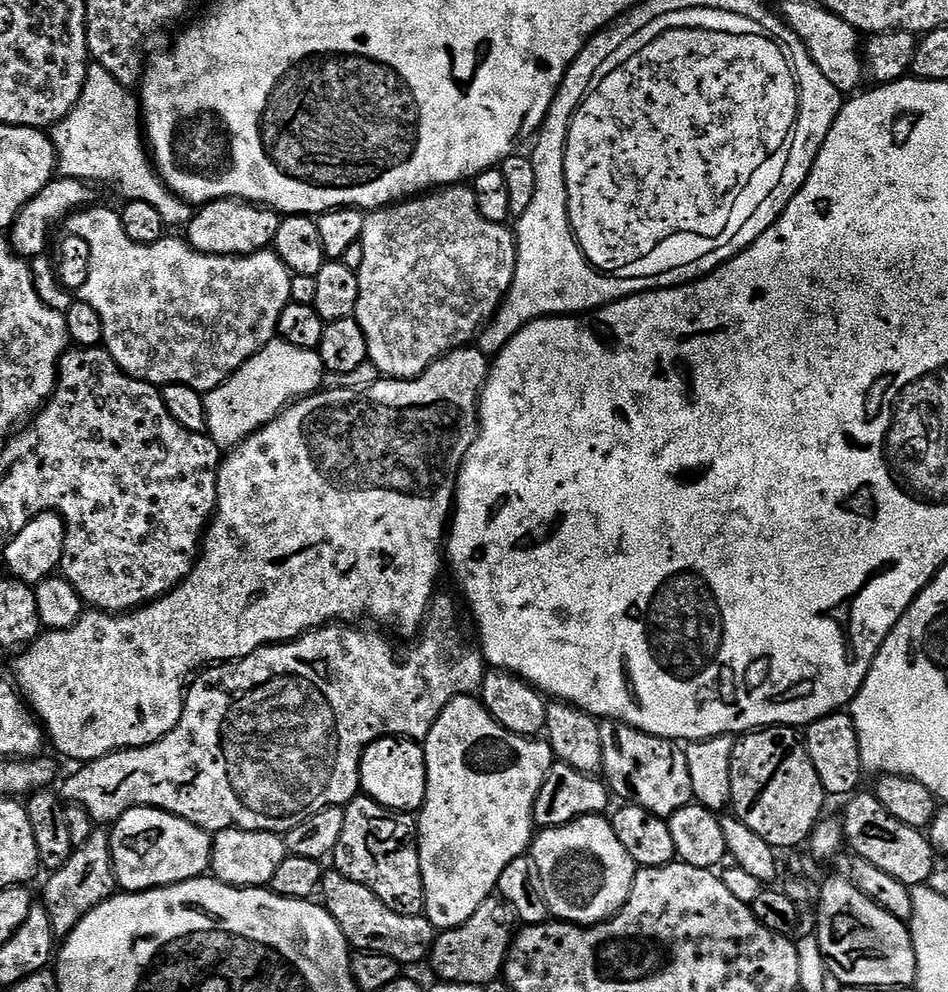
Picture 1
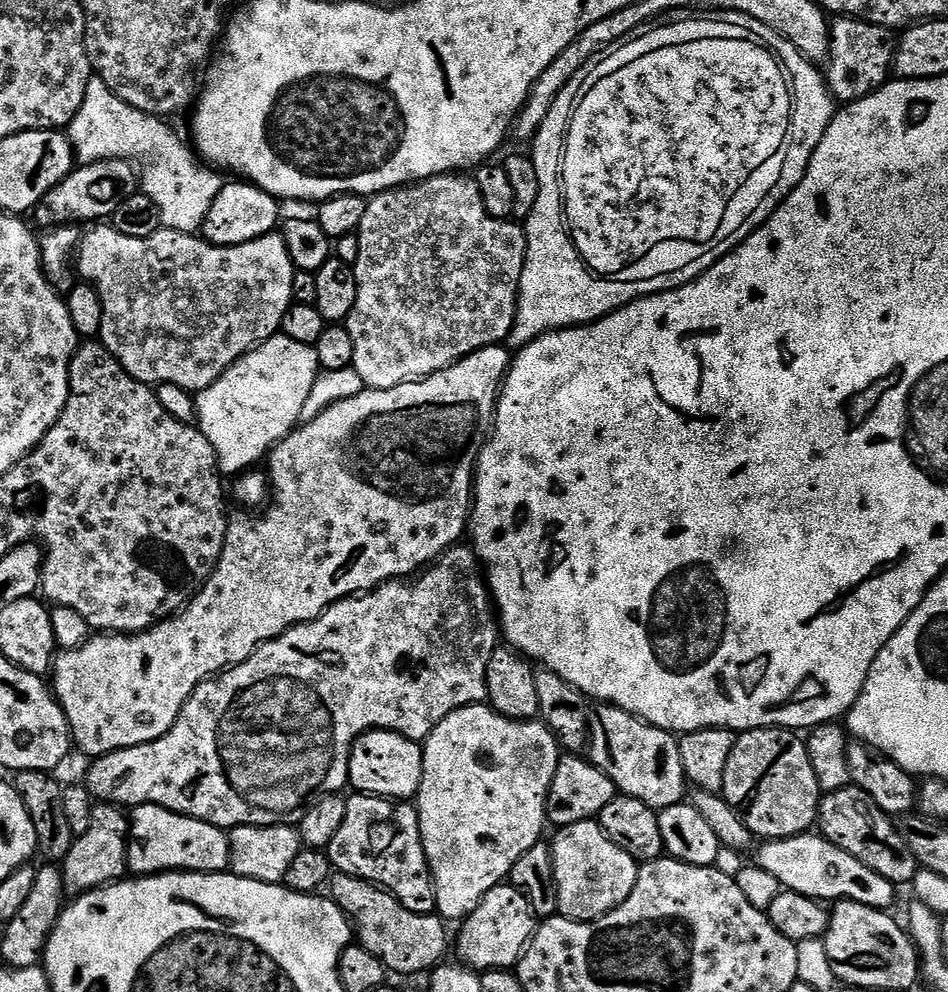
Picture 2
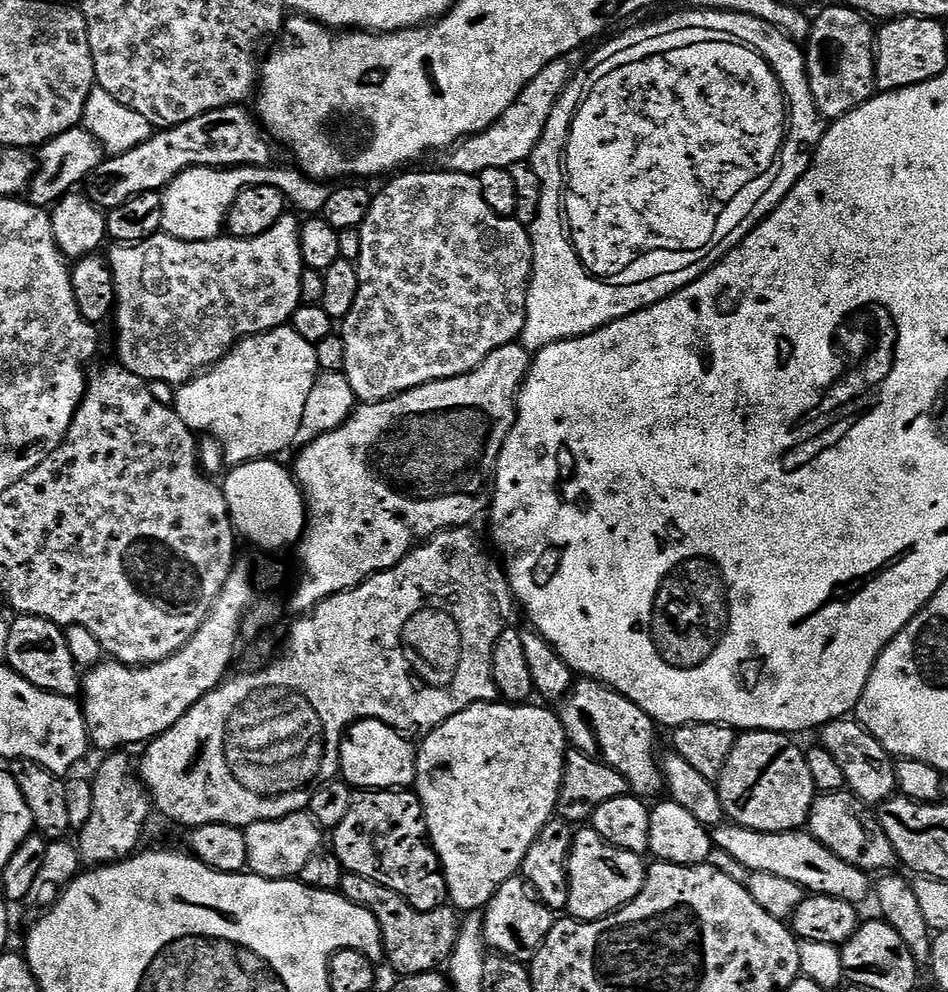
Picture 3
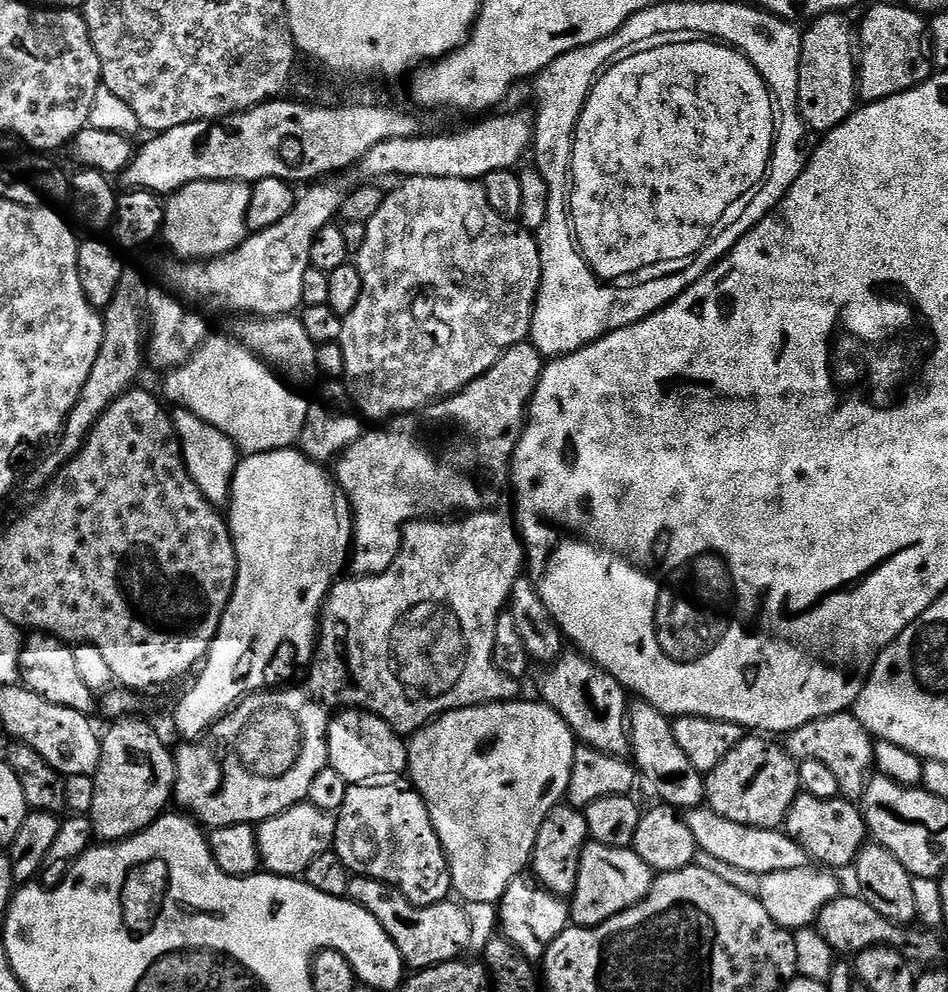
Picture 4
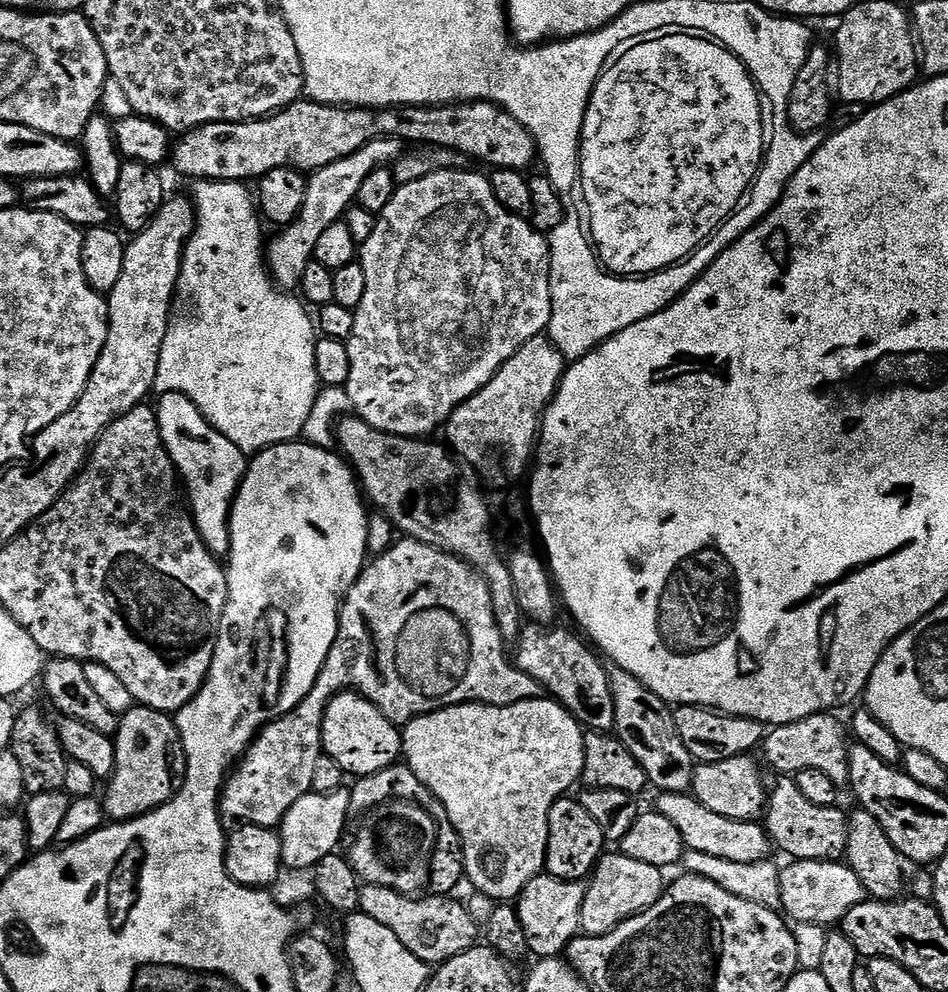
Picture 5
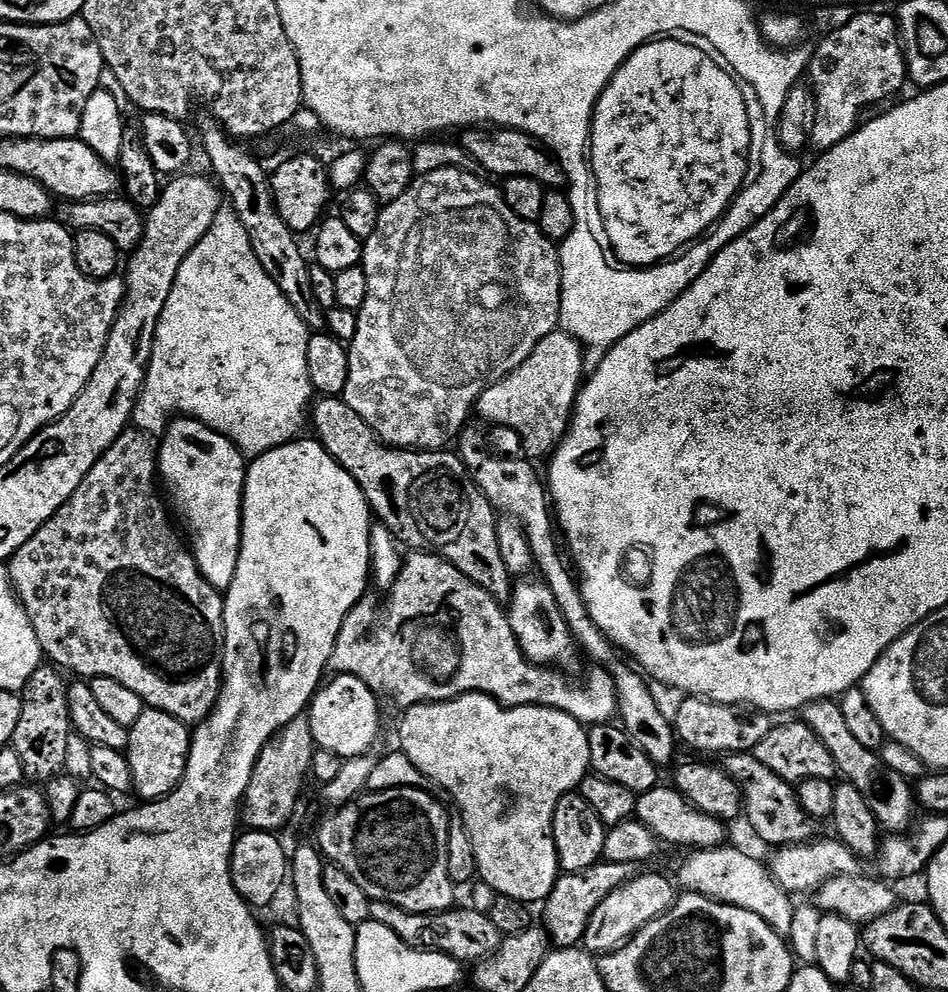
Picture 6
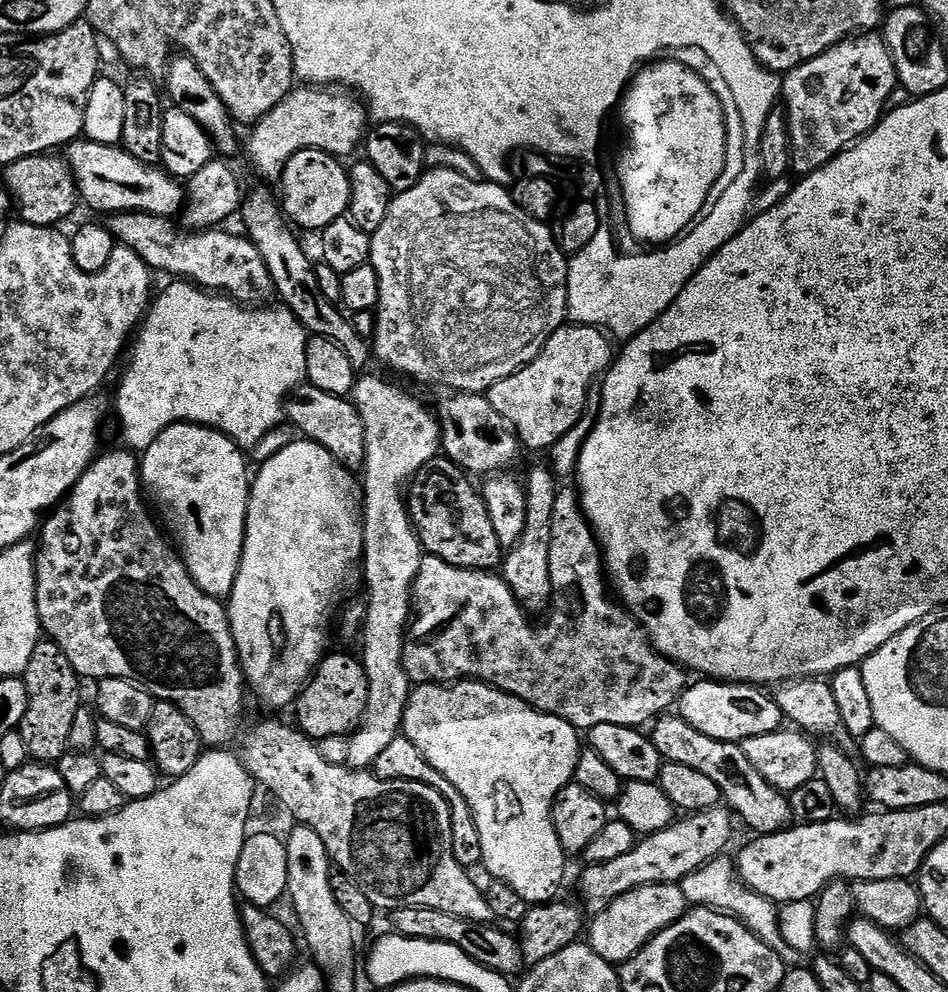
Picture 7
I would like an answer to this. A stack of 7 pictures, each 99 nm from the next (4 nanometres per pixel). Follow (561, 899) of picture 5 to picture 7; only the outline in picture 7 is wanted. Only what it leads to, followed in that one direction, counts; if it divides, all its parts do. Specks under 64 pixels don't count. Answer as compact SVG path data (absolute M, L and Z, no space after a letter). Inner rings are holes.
M724 806L711 808L709 812L688 814L666 830L637 839L630 854L622 854L622 858L614 858L614 862L587 865L580 876L579 903L583 911L594 917L602 914L610 902L635 888L647 884L679 884L725 851L724 847L732 840L732 820L733 813Z

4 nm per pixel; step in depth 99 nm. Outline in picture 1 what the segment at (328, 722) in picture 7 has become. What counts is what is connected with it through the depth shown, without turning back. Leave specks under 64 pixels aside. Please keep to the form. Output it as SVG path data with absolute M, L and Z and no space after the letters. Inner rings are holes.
M384 736L376 740L360 759L360 787L363 795L394 812L419 813L426 798L426 758L415 740Z

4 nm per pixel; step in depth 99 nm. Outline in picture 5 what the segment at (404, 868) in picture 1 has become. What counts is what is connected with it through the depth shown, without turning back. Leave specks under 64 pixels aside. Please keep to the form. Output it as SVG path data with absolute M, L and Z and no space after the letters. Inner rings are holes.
M404 762L391 764L386 770L378 770L378 774L361 776L353 784L356 784L351 785L350 788L353 813L367 814L380 804L389 804L391 800L408 800L422 810L426 810L430 815L435 816L436 845L430 862L428 882L435 895L452 896L455 893L455 888L460 883L462 885L465 883L466 877L464 875L462 842L458 838L458 830L454 830L454 822L450 822L450 818L446 815L446 806L442 806L442 802L438 802L438 798L434 798L434 794L426 786L422 786L422 782L418 782L414 770L410 770L407 763Z

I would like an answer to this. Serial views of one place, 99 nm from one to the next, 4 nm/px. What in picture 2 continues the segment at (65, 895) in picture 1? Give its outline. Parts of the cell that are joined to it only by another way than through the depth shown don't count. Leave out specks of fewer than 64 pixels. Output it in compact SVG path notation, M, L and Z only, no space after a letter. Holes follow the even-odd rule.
M100 802L92 809L90 830L75 837L70 846L70 854L62 861L64 890L69 897L75 898L95 888L103 888L125 879L128 872L128 825L129 817L123 807Z

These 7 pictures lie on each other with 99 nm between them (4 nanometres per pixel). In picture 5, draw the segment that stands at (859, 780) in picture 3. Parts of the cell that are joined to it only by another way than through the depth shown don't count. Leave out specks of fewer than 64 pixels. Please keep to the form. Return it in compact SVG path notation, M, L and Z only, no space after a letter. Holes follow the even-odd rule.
M819 712L810 718L802 718L798 722L777 724L765 735L762 753L768 759L770 767L776 774L795 774L802 770L822 770L830 782L834 782L837 789L849 787L848 775L850 762L848 749L850 736L846 731L846 724L839 720L839 715Z

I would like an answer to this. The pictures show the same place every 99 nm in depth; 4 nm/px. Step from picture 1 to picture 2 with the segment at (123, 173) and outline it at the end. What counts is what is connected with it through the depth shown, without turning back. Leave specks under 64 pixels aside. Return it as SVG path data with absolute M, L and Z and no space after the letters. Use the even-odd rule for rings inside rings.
M94 78L86 86L86 98L82 98L82 106L68 125L66 135L80 164L140 160L142 175L138 184L143 195L160 208L161 225L175 232L196 234L203 229L206 214L210 214L210 206L214 206L214 198L218 198L226 180L219 171L201 162L197 153L187 143L184 145L168 124L171 123L159 116L134 110L134 106L122 102L106 82Z

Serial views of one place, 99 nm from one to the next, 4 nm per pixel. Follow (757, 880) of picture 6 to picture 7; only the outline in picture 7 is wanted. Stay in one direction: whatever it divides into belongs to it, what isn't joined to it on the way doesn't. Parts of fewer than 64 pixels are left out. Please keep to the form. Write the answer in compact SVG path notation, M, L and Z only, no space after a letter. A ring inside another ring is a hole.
M721 854L713 859L706 866L695 871L694 874L688 875L679 886L683 892L685 900L691 907L712 908L716 911L725 911L747 926L751 932L764 941L766 945L782 958L785 969L791 970L794 968L801 968L805 965L806 958L800 951L788 947L781 932L780 932L780 918L779 909L772 901L762 898L760 895L754 894L748 888L744 887L736 879L735 875L735 861L727 855Z

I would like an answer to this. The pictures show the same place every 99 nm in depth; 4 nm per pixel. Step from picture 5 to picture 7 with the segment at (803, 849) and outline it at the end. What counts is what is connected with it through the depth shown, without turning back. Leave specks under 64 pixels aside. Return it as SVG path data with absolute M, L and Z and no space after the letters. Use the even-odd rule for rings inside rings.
M665 714L659 717L651 728L650 735L661 761L688 766L690 770L698 770L698 774L704 774L706 778L710 778L714 786L718 786L723 803L739 819L741 816L753 828L753 833L769 836L775 832L783 832L793 823L789 797L770 786L754 770L754 766L750 766L741 745L706 738L706 734L698 734L694 726L690 726L676 714Z

